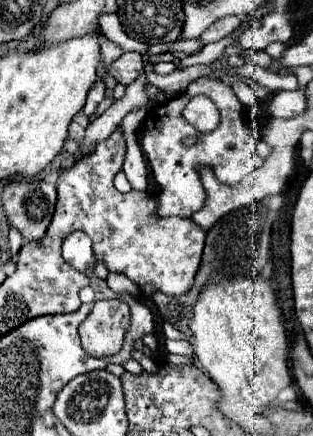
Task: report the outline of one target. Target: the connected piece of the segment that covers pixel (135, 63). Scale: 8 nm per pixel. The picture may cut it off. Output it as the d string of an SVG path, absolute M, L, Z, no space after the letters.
M122 53L108 71L117 83L130 85L142 73L142 57L140 53Z

